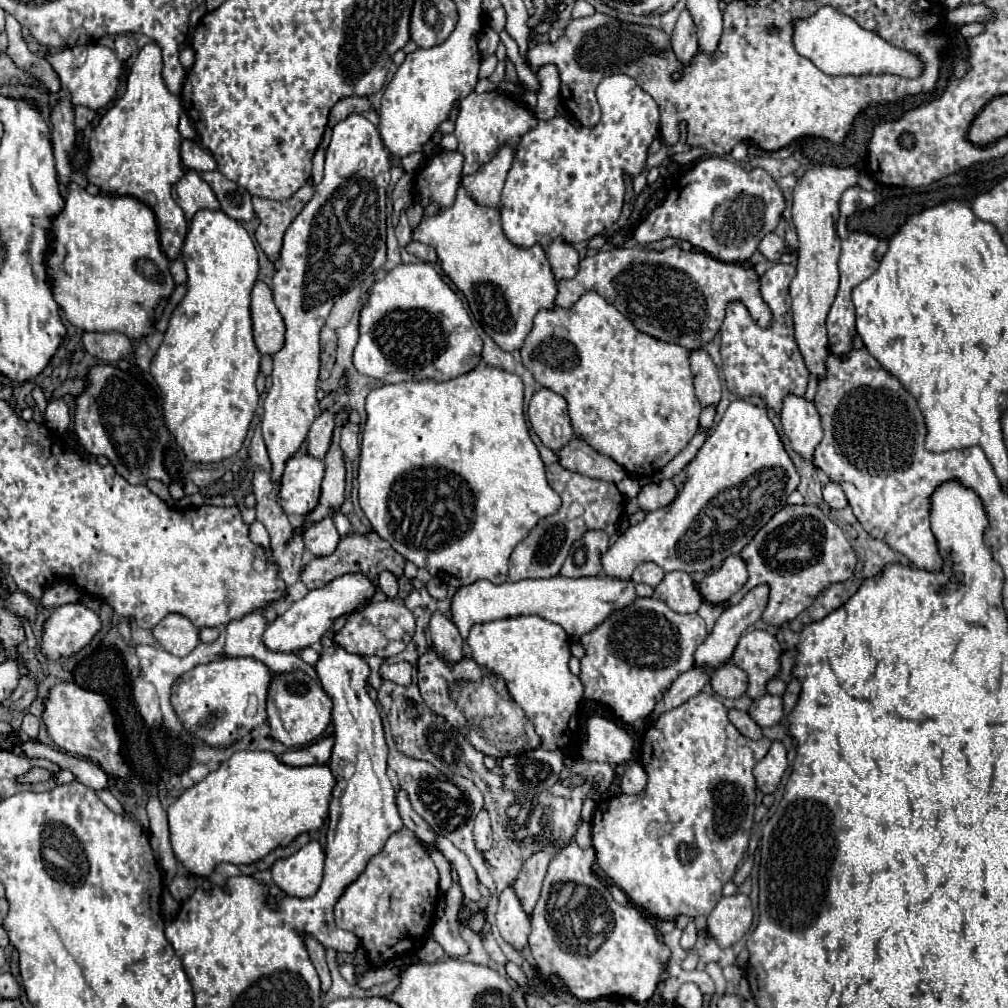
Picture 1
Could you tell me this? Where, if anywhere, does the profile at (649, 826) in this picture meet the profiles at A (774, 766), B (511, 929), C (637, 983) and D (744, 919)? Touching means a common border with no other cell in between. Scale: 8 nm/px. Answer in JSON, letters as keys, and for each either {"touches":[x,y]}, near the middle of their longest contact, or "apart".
{"A":{"touches":[757,763]},"B":"apart","C":{"touches":[595,856]},"D":{"touches":[714,906]}}

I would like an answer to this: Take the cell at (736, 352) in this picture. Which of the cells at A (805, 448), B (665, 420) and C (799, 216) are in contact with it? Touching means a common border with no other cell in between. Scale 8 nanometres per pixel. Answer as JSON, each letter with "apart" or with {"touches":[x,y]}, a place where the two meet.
{"A":{"touches":[785,395]},"B":"apart","C":{"touches":[793,322]}}

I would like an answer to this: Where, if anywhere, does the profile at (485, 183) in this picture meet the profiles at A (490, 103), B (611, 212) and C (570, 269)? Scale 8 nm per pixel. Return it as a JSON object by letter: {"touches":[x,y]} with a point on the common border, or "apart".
{"A":{"touches":[490,160]},"B":{"touches":[506,176]},"C":"apart"}

